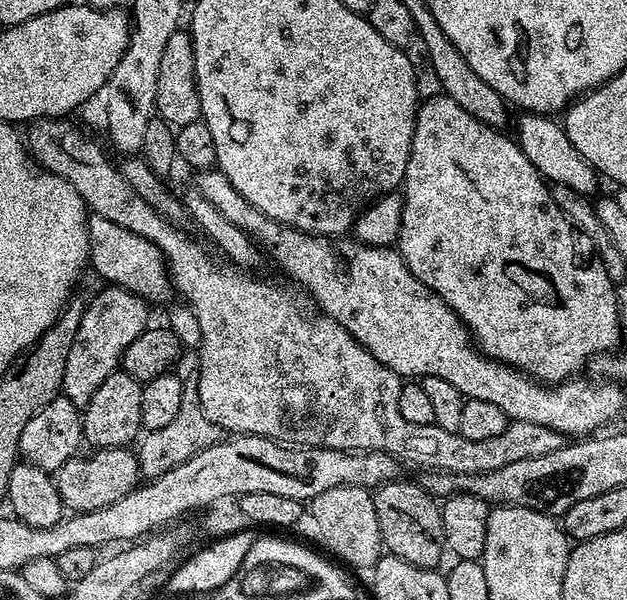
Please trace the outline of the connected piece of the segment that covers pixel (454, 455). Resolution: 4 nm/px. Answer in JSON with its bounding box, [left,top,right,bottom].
[24,117,564,473]

